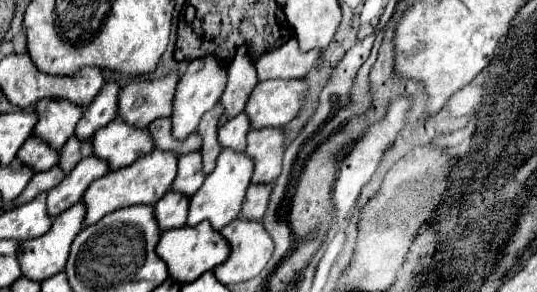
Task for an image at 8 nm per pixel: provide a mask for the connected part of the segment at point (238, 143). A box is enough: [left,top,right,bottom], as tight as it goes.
[218,112,250,152]

